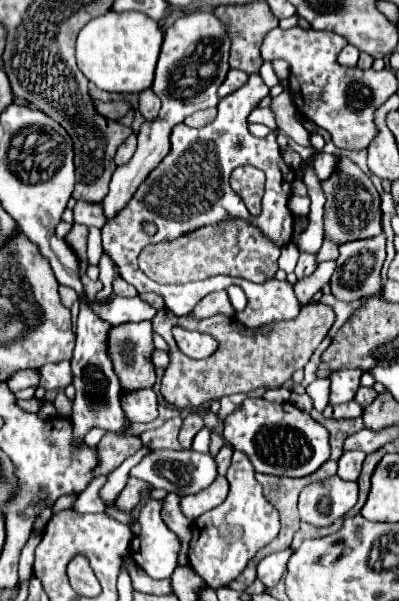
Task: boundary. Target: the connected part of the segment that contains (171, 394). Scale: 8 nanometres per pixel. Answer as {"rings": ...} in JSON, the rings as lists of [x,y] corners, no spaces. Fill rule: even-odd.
{"rings":[[[312,303],[300,311],[300,315],[292,321],[276,323],[274,327],[240,327],[236,319],[226,315],[214,315],[210,319],[194,319],[194,317],[174,317],[168,309],[160,309],[154,319],[152,327],[168,345],[170,345],[170,365],[162,377],[162,397],[178,407],[198,407],[212,399],[222,399],[234,393],[250,393],[254,389],[278,389],[282,387],[294,371],[302,369],[322,339],[328,335],[328,329],[334,323],[334,311],[322,303]],[[180,325],[184,329],[194,329],[202,333],[210,333],[218,341],[218,349],[208,359],[190,359],[186,357],[174,337],[172,327]]]}

